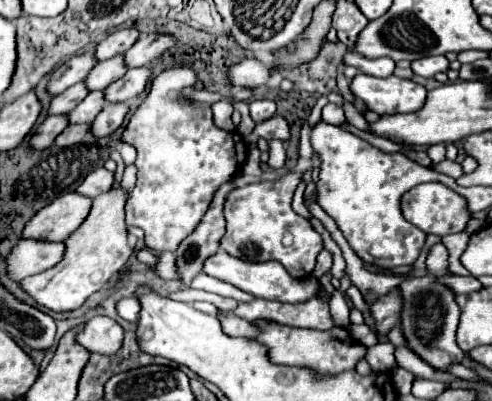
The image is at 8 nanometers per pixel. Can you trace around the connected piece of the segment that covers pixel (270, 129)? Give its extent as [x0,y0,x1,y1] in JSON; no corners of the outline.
[249,115,291,147]

